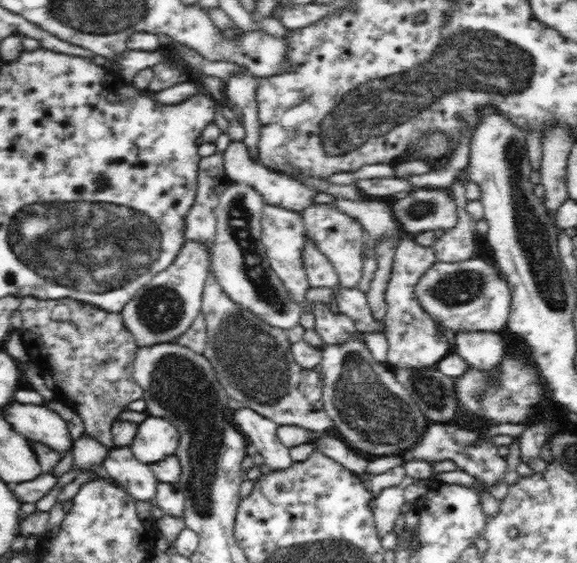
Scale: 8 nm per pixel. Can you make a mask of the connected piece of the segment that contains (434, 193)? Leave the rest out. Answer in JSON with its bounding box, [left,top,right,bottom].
[392,189,456,238]

